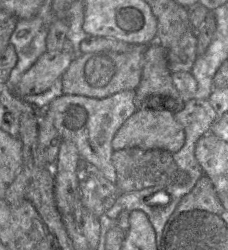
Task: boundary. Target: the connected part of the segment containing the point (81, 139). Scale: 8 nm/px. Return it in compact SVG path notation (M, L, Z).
M123 90L106 98L89 98L62 94L40 112L49 112L62 140L75 144L84 163L100 172L108 181L116 183L117 173L112 162L112 140L123 123L137 110L135 90Z

